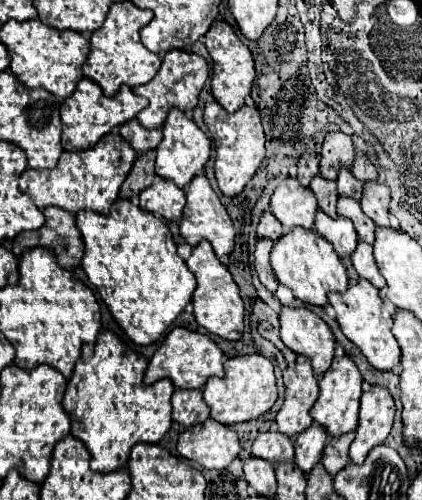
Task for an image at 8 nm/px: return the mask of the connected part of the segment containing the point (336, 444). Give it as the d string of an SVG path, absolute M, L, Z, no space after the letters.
M346 434L346 436L336 436L334 440L328 440L326 448L324 448L324 456L322 456L322 464L326 468L326 472L330 476L336 476L342 468L346 468L350 464L350 456L348 456L348 448L354 440L354 434Z

